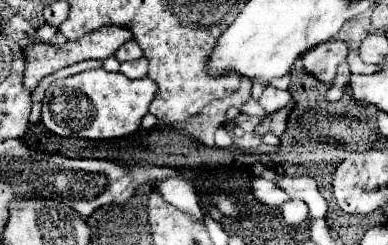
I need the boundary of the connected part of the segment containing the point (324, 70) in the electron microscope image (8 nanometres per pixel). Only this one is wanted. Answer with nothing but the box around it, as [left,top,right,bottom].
[302,39,348,83]

